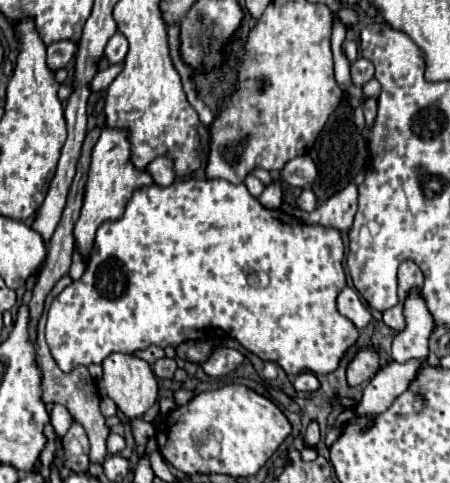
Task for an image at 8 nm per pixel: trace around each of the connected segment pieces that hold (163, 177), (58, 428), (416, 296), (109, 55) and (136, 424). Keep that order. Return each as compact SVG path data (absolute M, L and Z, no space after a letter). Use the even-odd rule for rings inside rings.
M160 155L154 161L150 161L146 171L152 175L154 183L158 183L158 185L170 185L176 179L174 161L170 157L166 157L166 155Z
M54 405L52 407L52 413L50 413L50 423L54 427L54 433L56 433L56 443L58 447L62 445L62 437L66 435L68 427L72 425L72 415L68 413L68 409L64 405Z
M410 289L404 301L406 327L392 341L392 359L404 363L408 359L420 357L426 363L428 357L428 337L434 329L434 317L426 307L420 289Z
M116 33L116 35L108 41L104 55L106 55L106 59L114 65L114 63L122 63L126 53L128 53L128 41L124 39L124 35Z
M141 418L133 419L131 424L136 442L135 451L140 458L144 454L148 439L152 436L155 436L156 430L152 423L145 422Z

